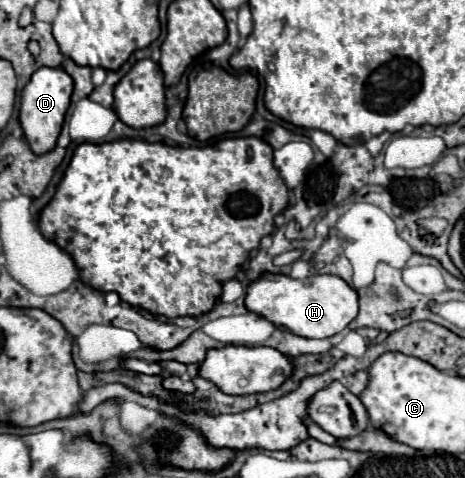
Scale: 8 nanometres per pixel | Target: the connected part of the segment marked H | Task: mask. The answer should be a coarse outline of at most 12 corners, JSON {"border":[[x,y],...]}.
{"border":[[260,273],[244,305],[308,339],[340,333],[358,315],[336,275]]}

